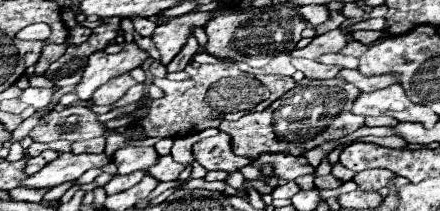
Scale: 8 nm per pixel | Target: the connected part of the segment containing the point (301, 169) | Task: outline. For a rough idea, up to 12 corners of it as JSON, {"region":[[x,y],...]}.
{"region":[[266,154],[256,168],[274,164],[276,178],[296,180],[316,172],[304,156]]}

